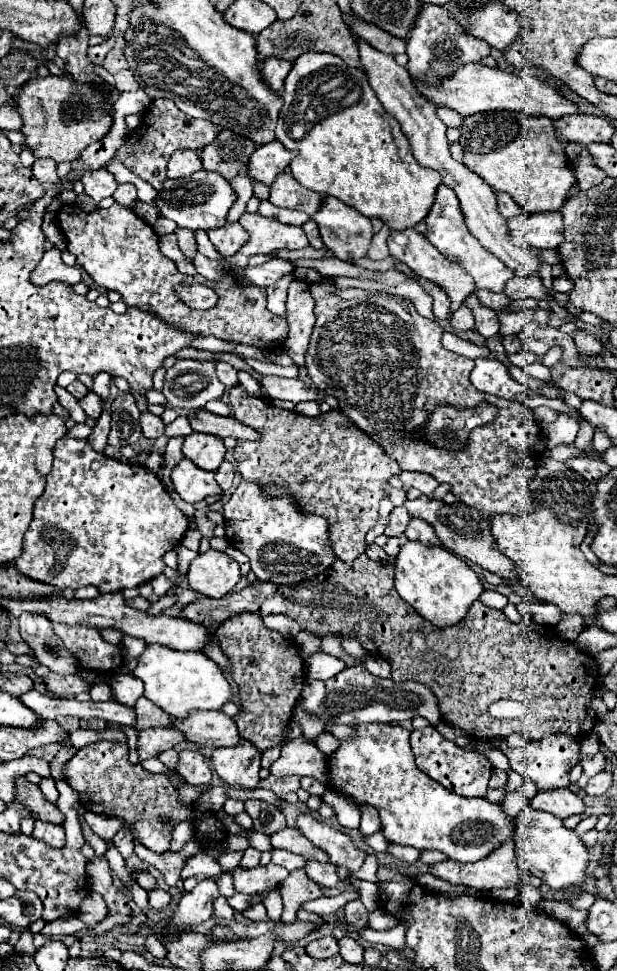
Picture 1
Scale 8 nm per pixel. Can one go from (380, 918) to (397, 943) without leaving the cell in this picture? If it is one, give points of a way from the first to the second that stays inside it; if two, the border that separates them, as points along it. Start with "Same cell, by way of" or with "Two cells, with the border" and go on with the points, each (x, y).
Two cells, with the border (369, 926), (372, 929), (375, 929), (376, 931), (387, 931), (396, 927), (399, 921)

